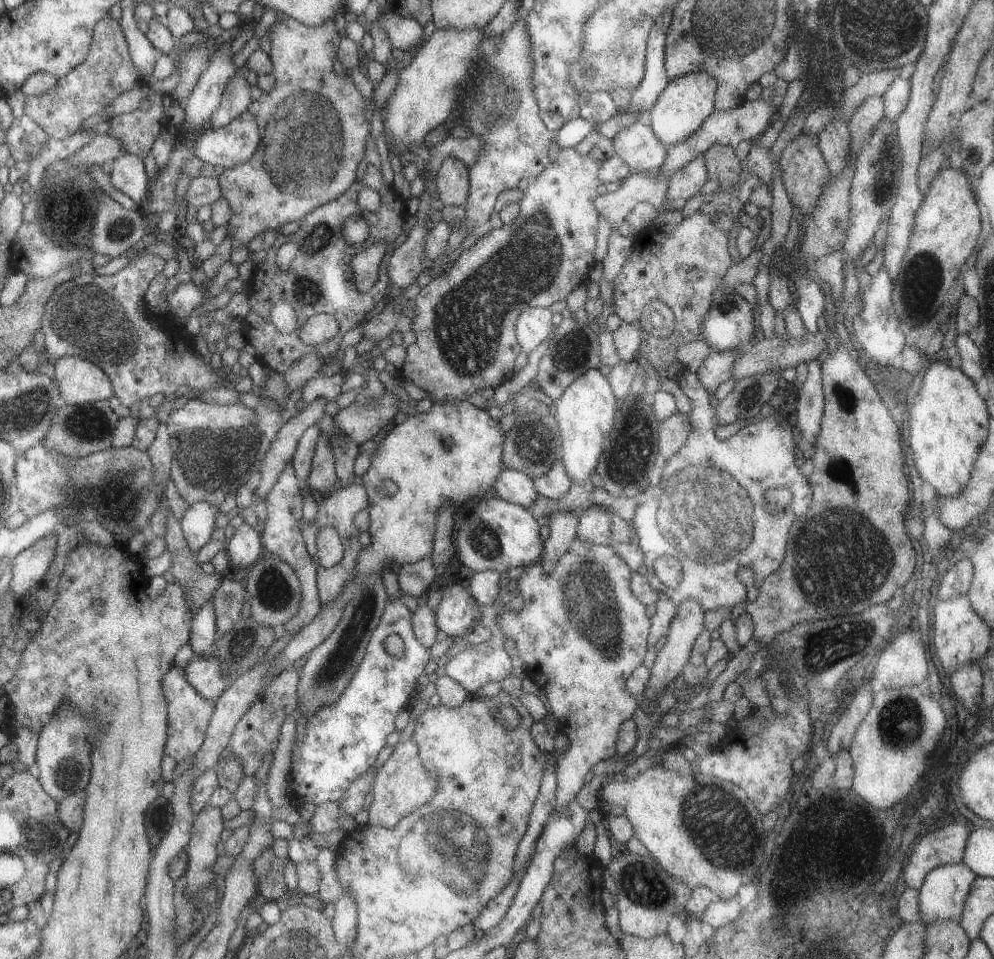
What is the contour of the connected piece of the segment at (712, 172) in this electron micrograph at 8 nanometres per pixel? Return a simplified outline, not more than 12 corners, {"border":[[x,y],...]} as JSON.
{"border":[[713,144],[703,152],[707,180],[715,192],[731,192],[741,160],[731,146]]}

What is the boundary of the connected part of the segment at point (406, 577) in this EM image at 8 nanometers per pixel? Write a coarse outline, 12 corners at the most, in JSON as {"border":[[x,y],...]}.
{"border":[[431,556],[405,564],[397,584],[403,594],[423,600],[435,568]]}

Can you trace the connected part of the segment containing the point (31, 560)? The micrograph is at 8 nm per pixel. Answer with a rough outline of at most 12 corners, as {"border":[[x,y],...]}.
{"border":[[57,534],[41,538],[11,560],[15,600],[45,580]]}

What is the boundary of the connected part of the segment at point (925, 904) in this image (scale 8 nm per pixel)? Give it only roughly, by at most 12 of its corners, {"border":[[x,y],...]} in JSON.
{"border":[[963,862],[919,888],[925,926],[959,924],[977,874]]}

